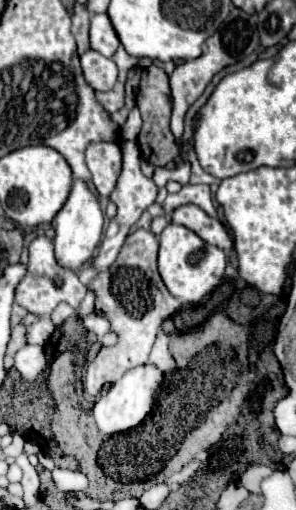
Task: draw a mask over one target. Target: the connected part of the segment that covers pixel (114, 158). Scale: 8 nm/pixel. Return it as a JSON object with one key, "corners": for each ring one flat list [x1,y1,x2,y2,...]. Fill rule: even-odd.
{"corners":[[96,142,86,148,86,164,100,198,108,198,122,170,122,152,118,142]]}

